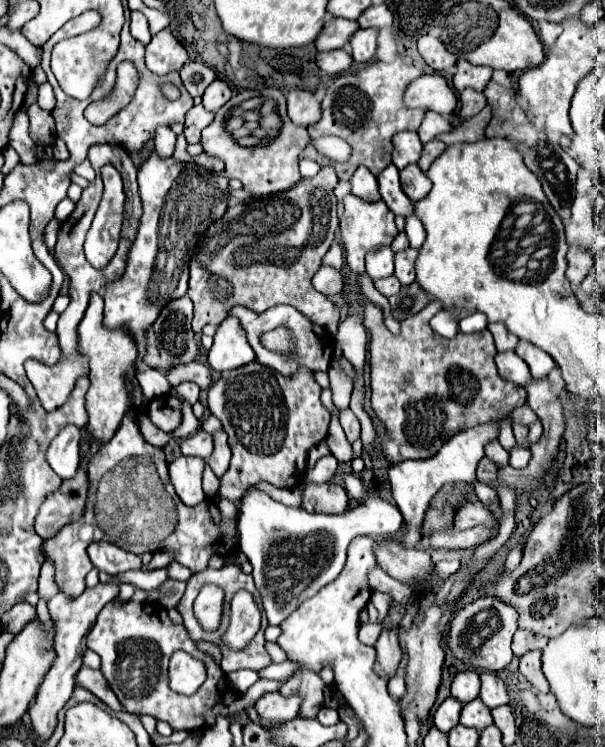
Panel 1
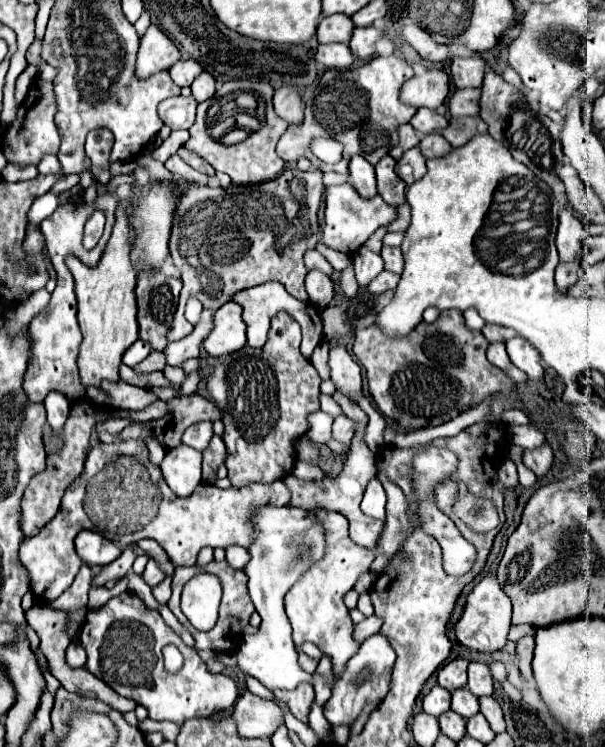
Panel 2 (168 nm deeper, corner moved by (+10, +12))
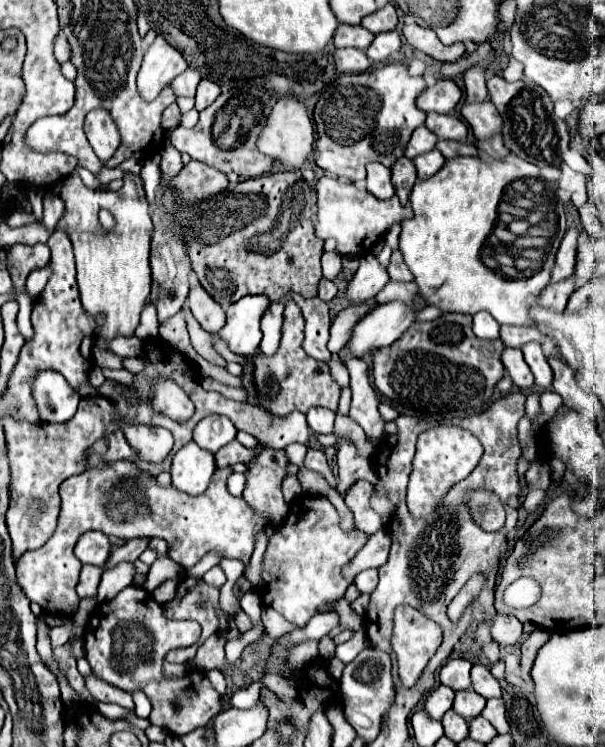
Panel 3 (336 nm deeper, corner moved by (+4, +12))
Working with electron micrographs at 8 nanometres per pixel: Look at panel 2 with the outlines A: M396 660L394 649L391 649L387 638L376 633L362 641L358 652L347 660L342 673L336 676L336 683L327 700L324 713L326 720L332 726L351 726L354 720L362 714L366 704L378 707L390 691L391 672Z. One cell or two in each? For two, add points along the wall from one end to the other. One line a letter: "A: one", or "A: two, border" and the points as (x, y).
A: one

